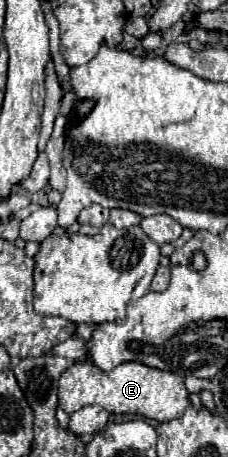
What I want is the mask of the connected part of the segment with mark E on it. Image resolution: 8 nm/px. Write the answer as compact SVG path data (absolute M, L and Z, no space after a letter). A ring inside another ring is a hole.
M79 360L67 368L59 380L59 406L71 414L87 404L99 404L107 412L139 414L157 422L167 422L181 418L191 402L183 378L173 372L149 368L139 362L125 362L111 372L101 372L89 360Z

